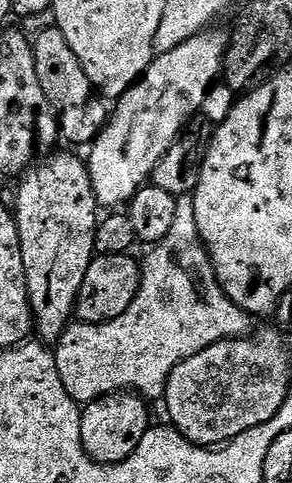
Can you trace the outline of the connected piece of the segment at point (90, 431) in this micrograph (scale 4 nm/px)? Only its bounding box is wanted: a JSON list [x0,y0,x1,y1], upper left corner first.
[80,391,150,465]

